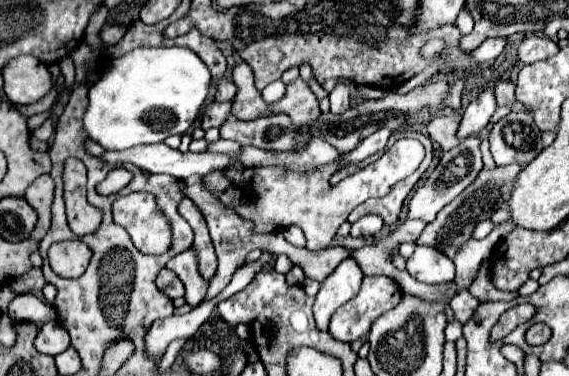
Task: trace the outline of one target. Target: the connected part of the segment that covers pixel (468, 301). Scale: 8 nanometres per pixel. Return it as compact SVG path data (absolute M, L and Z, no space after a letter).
M462 290L450 300L450 308L454 310L456 320L460 320L464 324L466 320L470 320L474 310L478 308L478 300L472 298L472 294L468 294L468 290Z

